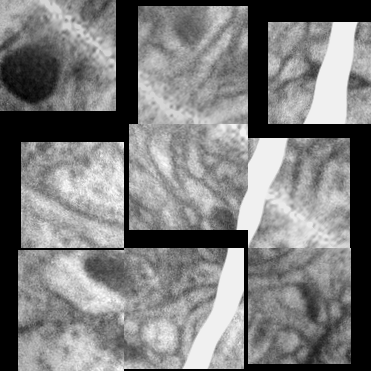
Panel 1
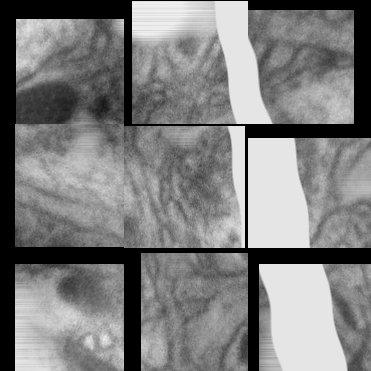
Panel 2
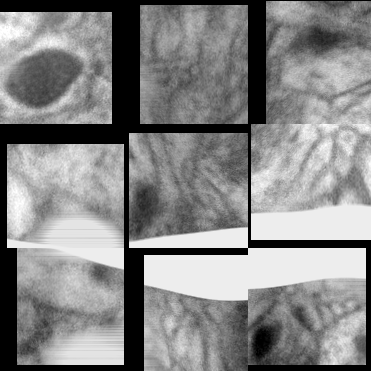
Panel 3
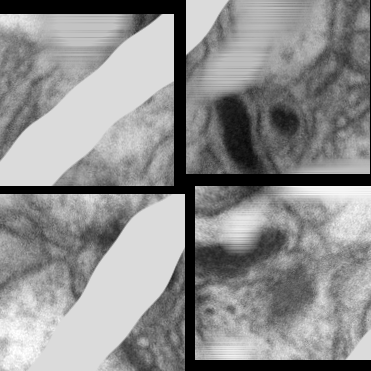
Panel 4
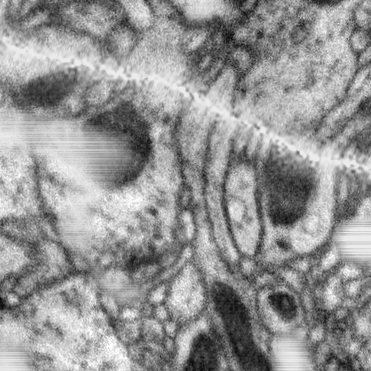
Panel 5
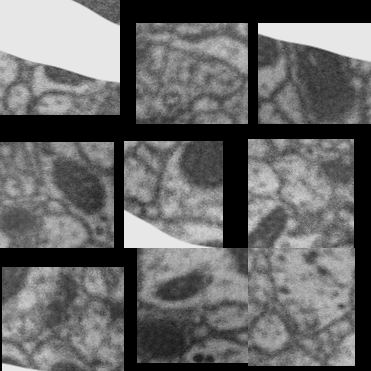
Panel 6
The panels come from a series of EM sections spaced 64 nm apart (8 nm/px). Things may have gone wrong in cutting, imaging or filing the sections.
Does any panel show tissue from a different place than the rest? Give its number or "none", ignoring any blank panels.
6

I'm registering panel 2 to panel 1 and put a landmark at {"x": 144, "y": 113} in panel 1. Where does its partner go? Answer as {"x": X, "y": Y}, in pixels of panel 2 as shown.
{"x": 140, "y": 118}

